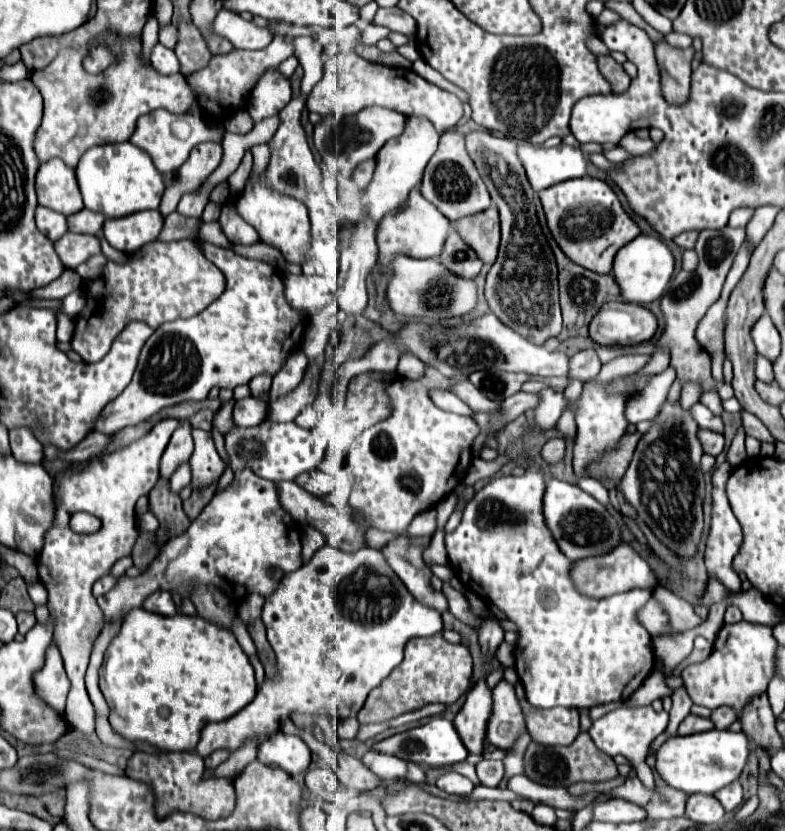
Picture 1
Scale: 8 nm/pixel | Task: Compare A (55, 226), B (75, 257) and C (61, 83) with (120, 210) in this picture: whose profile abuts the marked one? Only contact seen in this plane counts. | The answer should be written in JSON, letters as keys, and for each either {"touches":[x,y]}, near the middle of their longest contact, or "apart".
{"A":"apart","B":"apart","C":{"touches":[99,145]}}

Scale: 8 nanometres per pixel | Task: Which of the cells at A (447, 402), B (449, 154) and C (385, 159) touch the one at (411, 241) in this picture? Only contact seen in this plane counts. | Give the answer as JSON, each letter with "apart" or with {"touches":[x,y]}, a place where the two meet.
{"A":"apart","B":{"touches":[433,204]},"C":{"touches":[398,206]}}

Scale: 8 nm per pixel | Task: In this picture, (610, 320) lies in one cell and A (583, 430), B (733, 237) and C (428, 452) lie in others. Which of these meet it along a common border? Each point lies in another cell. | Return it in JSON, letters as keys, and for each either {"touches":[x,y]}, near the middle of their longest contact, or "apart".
{"A":"apart","B":{"touches":[624,345]},"C":"apart"}

